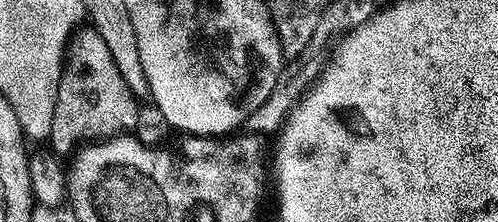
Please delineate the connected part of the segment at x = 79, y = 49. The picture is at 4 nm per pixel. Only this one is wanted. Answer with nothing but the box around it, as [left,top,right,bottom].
[49,32,141,156]

